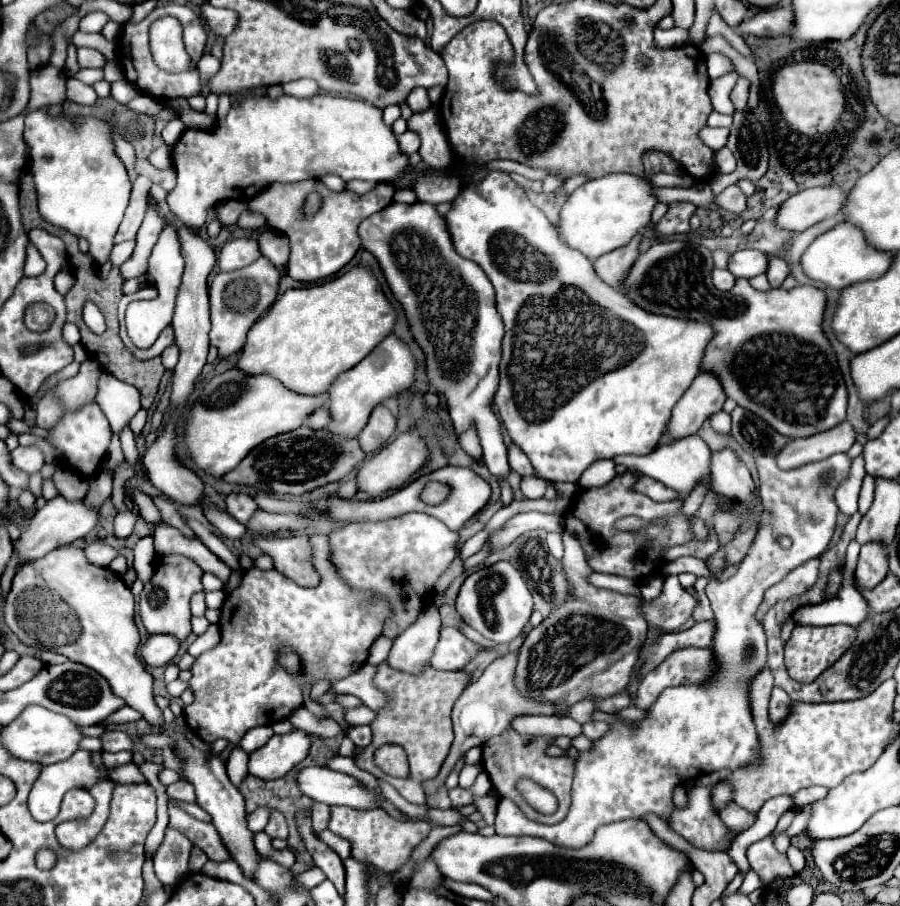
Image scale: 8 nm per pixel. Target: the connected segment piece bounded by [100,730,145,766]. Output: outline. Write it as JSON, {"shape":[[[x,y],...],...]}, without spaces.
{"shape":[[[107,730],[107,732],[100,737],[103,751],[105,752],[119,752],[130,751],[133,753],[133,761],[138,766],[145,762],[143,756],[137,752],[134,743],[128,734],[120,732],[119,730]]]}

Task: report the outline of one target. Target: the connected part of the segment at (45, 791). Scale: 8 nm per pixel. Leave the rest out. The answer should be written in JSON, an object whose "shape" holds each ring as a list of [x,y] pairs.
{"shape":[[[79,750],[73,754],[73,758],[65,760],[65,762],[57,762],[57,764],[51,764],[51,766],[45,766],[29,794],[29,810],[33,814],[35,820],[39,822],[49,822],[57,816],[59,812],[59,806],[61,806],[61,800],[63,800],[63,794],[71,788],[91,788],[97,780],[101,778],[107,778],[105,772],[97,770],[93,764],[91,764],[91,752],[87,750]]]}

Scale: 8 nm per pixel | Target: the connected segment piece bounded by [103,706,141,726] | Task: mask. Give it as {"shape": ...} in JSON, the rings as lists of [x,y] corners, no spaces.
{"shape":[[[123,706],[121,710],[117,710],[115,714],[111,714],[103,724],[109,726],[109,724],[121,724],[121,722],[137,722],[141,720],[141,714],[137,710],[133,710],[131,706]]]}

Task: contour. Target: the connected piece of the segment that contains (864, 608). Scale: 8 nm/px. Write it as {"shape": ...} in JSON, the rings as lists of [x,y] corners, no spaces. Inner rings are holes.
{"shape":[[[851,540],[849,548],[847,548],[847,558],[845,558],[843,586],[841,586],[837,598],[833,598],[829,602],[821,602],[813,608],[809,608],[809,606],[799,608],[797,612],[793,612],[795,624],[815,624],[815,626],[849,624],[849,626],[857,628],[869,618],[869,606],[865,604],[865,598],[853,586],[859,548],[861,548],[859,542]]]}

